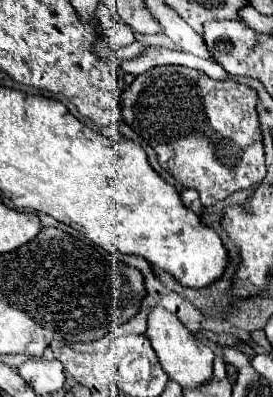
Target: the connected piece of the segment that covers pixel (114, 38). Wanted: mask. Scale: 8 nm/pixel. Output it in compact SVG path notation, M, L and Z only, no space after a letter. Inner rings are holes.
M109 23L109 25L105 25L105 39L107 39L107 43L109 43L109 47L113 47L113 49L121 49L121 47L125 47L125 45L131 45L133 41L135 41L135 37L133 37L133 31L125 25L125 23Z

